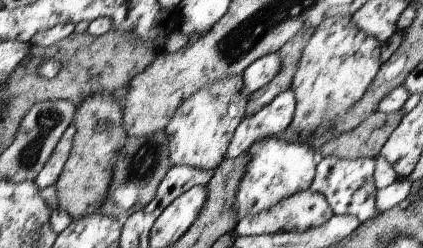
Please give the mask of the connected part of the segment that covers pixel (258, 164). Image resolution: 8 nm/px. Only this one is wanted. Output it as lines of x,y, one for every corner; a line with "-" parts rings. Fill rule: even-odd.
278,135
256,141
246,153
250,155
250,165
237,195
239,220
244,216
268,212
295,193
308,191
317,177
318,154
309,144
290,143

